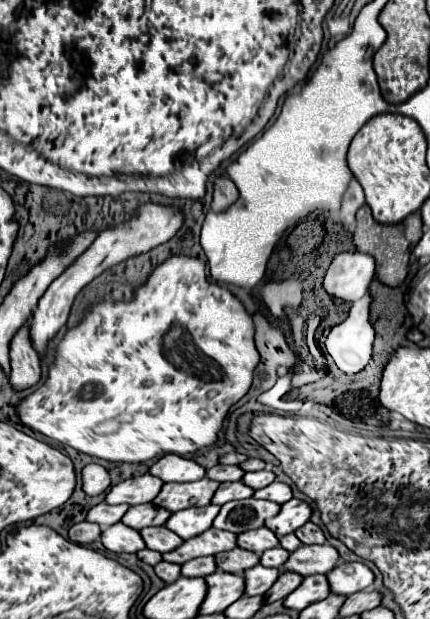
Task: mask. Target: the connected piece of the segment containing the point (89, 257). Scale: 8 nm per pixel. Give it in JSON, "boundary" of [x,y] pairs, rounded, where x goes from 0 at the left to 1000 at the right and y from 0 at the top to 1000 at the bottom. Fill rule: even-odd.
{"boundary":[[[340,328],[321,338],[321,344],[298,357],[288,360],[284,367],[270,367],[265,373],[247,370],[237,373],[223,389],[135,447],[121,454],[121,460],[112,464],[112,470],[98,477],[84,502],[79,502],[79,512],[74,512],[74,522],[70,522],[70,551],[74,551],[74,561],[79,567],[88,570],[88,577],[102,577],[107,574],[107,564],[112,564],[112,554],[130,544],[130,538],[149,528],[153,515],[158,515],[158,506],[163,506],[163,496],[167,496],[167,486],[172,480],[181,477],[181,470],[205,460],[219,447],[228,447],[242,435],[307,415],[307,412],[326,412],[326,409],[340,409],[344,402],[372,396],[372,393],[386,393],[391,386],[400,386],[400,380],[409,380],[409,373],[423,367],[423,344],[409,341],[409,338],[395,338],[395,334],[372,334],[363,328]]]}

